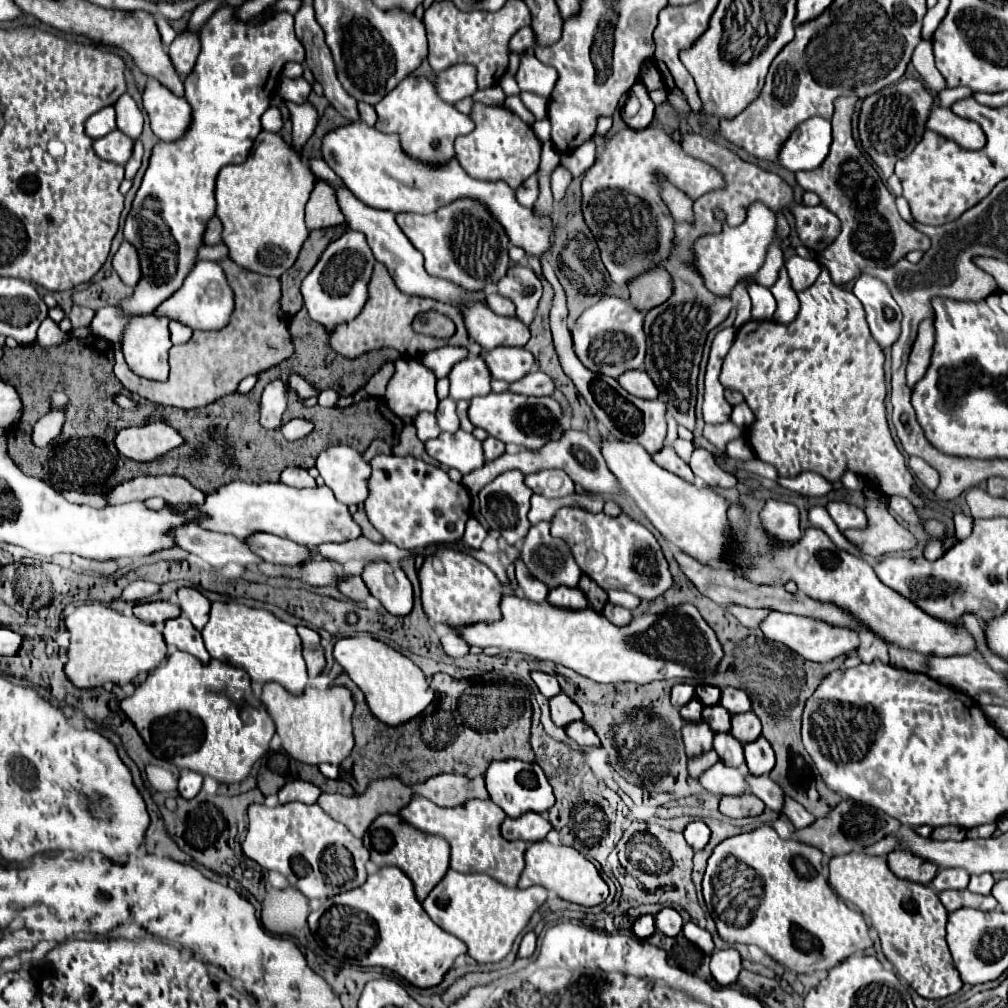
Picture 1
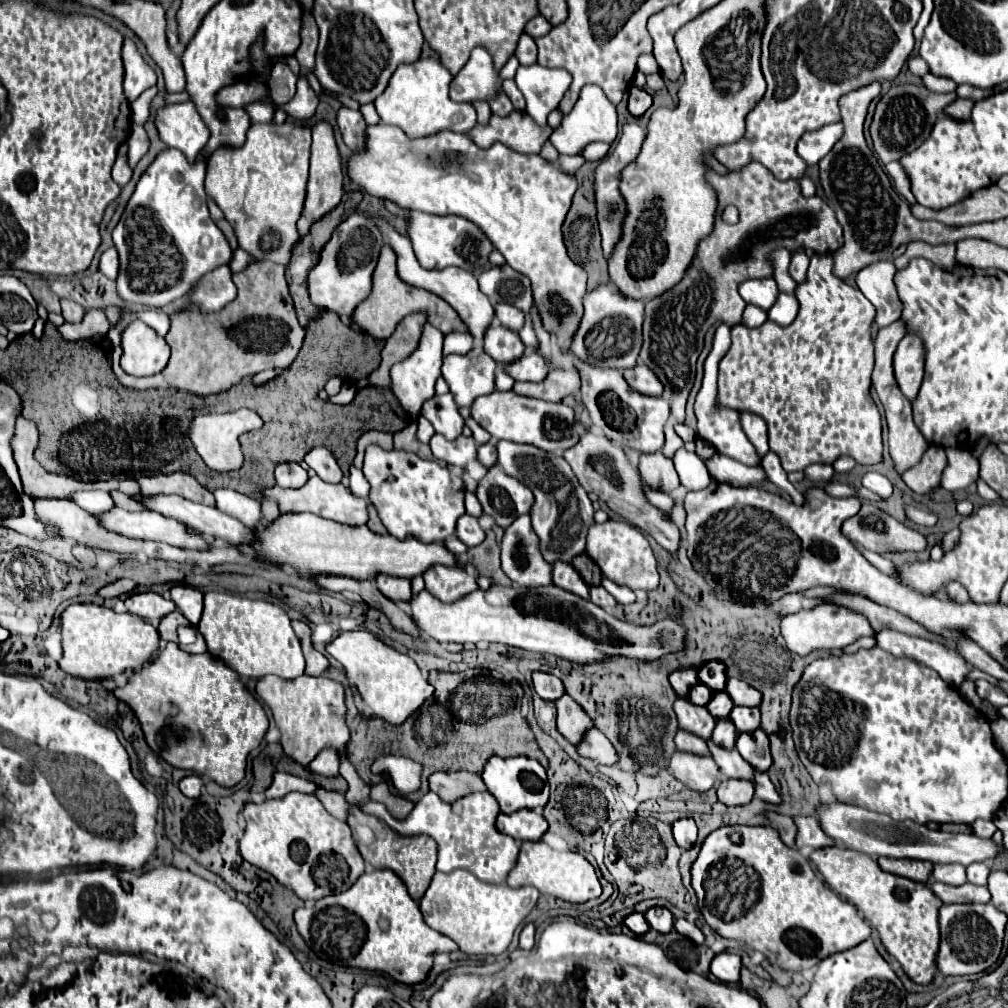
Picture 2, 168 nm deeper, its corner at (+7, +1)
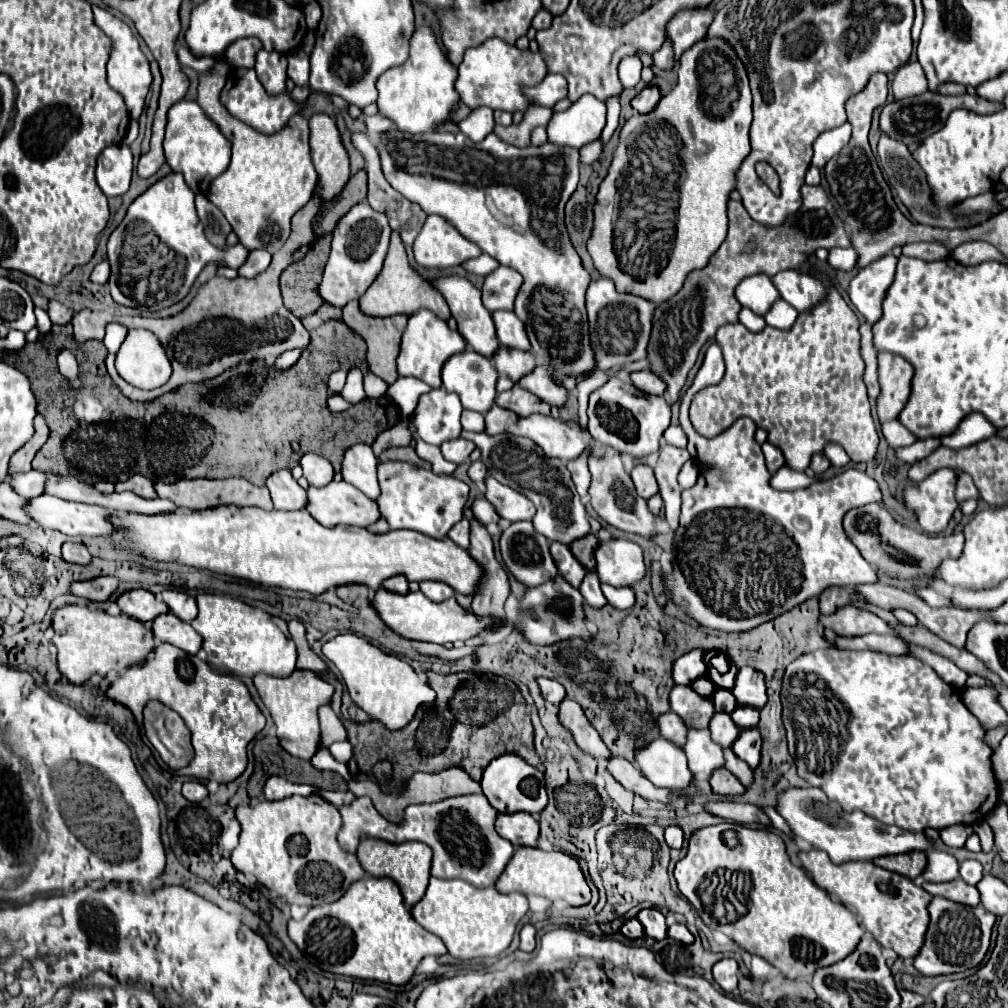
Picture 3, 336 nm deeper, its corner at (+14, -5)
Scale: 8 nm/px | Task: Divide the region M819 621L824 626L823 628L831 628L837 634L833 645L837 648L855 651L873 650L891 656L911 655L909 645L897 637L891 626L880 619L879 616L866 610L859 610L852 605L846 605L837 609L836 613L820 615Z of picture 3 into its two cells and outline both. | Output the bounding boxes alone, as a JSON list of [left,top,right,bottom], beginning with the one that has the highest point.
[[819,605,896,637],[835,634,911,656]]

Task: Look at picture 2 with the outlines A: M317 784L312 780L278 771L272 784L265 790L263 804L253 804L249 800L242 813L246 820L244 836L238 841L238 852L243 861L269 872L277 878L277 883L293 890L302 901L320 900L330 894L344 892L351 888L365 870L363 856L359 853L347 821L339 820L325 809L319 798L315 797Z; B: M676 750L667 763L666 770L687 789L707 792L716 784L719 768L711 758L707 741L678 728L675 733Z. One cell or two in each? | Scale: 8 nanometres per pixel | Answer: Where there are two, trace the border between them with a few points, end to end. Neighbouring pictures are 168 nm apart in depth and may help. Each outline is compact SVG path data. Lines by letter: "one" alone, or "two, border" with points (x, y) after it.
A: two, border (313, 793), (291, 791), (278, 798), (263, 798)
B: two, border (676, 749), (693, 753), (709, 755)

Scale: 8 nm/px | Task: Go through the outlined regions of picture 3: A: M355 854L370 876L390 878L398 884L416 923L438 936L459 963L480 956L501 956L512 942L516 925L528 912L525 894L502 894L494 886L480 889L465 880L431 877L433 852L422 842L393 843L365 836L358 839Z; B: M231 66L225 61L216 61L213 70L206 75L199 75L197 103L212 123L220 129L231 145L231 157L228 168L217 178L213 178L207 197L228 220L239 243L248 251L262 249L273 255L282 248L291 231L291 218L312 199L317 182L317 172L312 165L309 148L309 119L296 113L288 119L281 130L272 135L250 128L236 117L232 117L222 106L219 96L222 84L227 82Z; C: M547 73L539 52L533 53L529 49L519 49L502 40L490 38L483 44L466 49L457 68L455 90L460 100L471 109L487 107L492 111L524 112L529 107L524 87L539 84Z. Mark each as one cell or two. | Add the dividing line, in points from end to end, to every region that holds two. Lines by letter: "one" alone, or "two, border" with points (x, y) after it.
A: two, border (431, 877), (428, 880), (423, 896), (411, 909)
B: one
C: one

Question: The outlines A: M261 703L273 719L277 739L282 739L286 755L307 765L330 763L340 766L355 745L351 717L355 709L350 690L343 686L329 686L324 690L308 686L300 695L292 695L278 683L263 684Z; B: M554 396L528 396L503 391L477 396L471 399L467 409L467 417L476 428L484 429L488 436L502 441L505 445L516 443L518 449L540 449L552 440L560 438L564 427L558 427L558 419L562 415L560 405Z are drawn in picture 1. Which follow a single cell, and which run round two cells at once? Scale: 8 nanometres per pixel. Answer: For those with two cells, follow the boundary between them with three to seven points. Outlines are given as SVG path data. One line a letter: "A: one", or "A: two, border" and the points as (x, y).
A: one
B: one

